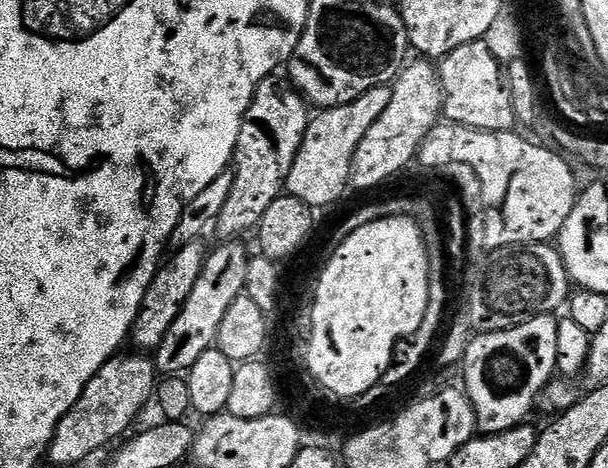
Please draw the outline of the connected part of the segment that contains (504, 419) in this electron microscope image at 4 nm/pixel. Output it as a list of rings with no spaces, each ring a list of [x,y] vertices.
[[[541,313],[538,315],[533,315],[531,317],[525,318],[517,327],[504,327],[501,331],[488,331],[485,335],[478,334],[468,340],[468,347],[464,351],[464,356],[462,358],[462,368],[464,367],[464,383],[462,382],[462,390],[465,395],[468,396],[468,401],[472,406],[473,417],[476,418],[476,430],[481,435],[497,435],[503,431],[508,431],[512,427],[521,426],[525,422],[524,419],[532,411],[532,406],[535,405],[536,399],[541,398],[542,392],[549,383],[552,382],[554,376],[558,371],[558,360],[556,354],[558,353],[558,319],[557,316],[552,316],[552,313]]]

